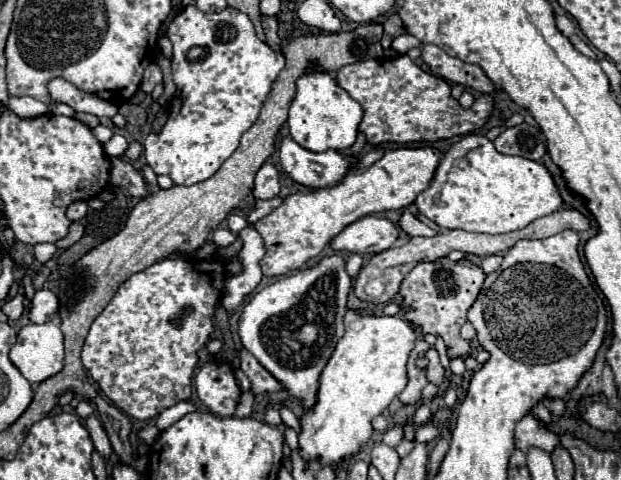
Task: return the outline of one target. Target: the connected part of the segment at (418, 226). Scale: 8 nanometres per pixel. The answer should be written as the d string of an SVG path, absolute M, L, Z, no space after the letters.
M414 208L404 210L404 214L402 214L402 218L400 218L402 230L404 230L408 236L436 236L438 232L436 232L434 228L426 226L424 222L416 220L416 218L414 218L414 212L416 212Z

